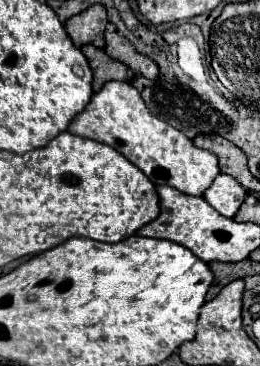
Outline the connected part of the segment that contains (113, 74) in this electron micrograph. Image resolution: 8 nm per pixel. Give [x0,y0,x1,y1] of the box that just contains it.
[82,45,130,93]

